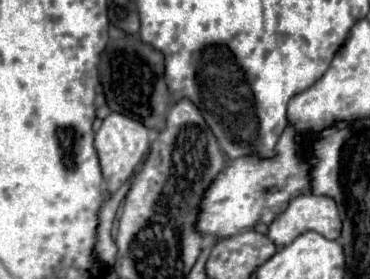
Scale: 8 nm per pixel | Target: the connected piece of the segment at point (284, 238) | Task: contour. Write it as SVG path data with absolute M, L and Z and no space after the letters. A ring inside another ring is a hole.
M304 193L288 203L288 209L270 223L268 237L276 247L292 243L298 235L306 231L316 231L326 239L338 239L342 231L342 221L336 203L330 197Z

